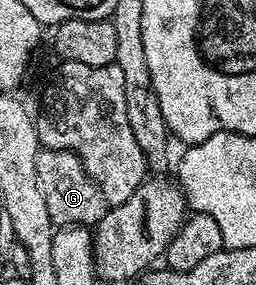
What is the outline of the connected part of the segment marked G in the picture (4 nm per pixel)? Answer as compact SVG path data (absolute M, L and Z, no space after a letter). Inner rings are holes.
M42 147L36 157L36 177L40 177L40 189L44 189L48 201L48 217L52 217L55 228L84 227L90 229L106 216L108 204L104 193L100 193L96 181L88 177L76 153L68 149Z

